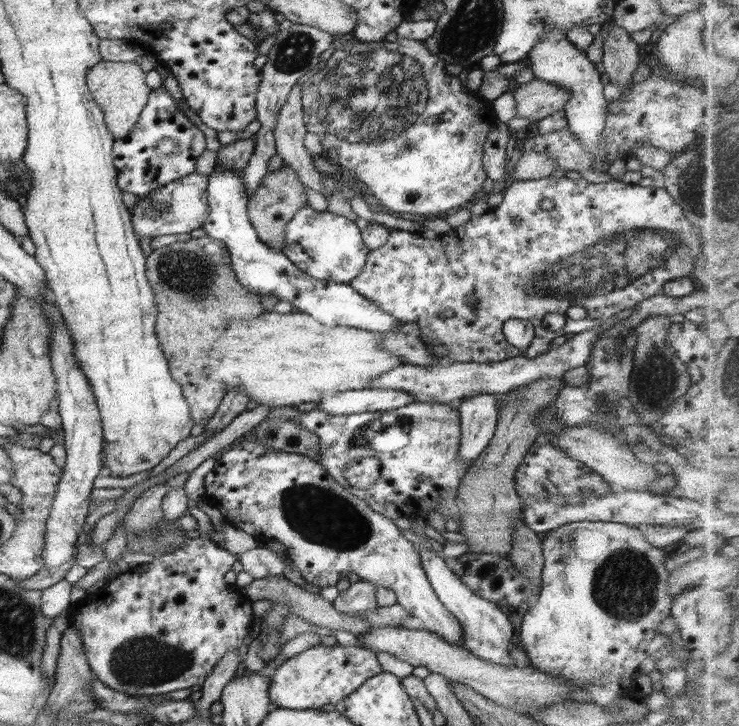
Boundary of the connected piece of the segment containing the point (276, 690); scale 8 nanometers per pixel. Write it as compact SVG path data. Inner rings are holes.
M320 643L282 661L270 673L270 702L277 708L322 710L326 704L342 702L354 690L358 690L363 682L380 674L383 667L380 663L378 654L368 648L340 644L328 647Z

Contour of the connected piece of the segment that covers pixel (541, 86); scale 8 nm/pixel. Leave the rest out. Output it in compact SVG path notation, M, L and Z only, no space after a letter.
M536 78L526 83L514 83L511 89L518 117L528 118L531 122L546 120L550 115L564 110L570 99L570 92L562 86Z

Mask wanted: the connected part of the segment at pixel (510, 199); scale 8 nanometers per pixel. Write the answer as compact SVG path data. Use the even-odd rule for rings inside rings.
M546 177L538 180L518 180L512 182L505 193L503 200L496 208L492 208L489 212L482 215L472 215L471 219L460 226L450 227L450 229L442 235L437 235L434 239L428 239L424 234L410 233L402 230L391 229L388 240L378 248L369 249L365 266L362 272L350 281L350 286L357 290L364 298L368 298L370 302L374 302L378 308L382 308L384 312L392 314L398 322L402 320L404 324L412 324L416 322L420 326L421 338L423 342L434 344L434 346L444 346L448 350L447 356L450 356L451 362L466 363L493 363L505 361L520 355L526 358L539 357L549 351L552 347L550 342L558 336L565 334L580 334L587 330L594 329L604 322L610 322L614 319L617 312L626 310L636 306L636 303L642 302L651 296L660 294L664 290L664 285L675 279L690 277L692 269L694 269L694 259L700 255L702 249L702 238L698 234L698 228L684 216L681 206L668 191L664 188L655 186L644 187L639 184L626 184L622 181L608 181L602 183L590 183L585 179L573 180L568 177L556 178ZM542 200L552 200L554 207L551 210L542 210L540 202ZM570 306L582 306L582 310L586 310L585 318L578 318L573 321L566 315L566 310ZM446 310L452 310L452 316L444 316ZM550 312L558 312L562 314L566 320L565 325L558 331L546 331L542 327L542 319ZM518 318L520 320L529 320L534 327L535 335L530 342L530 346L525 349L512 346L504 333L502 332L502 324L506 320Z

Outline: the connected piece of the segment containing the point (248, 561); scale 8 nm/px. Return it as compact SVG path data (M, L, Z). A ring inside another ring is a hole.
M263 545L237 555L237 560L242 563L244 572L248 572L255 579L280 577L284 574L285 557L278 556Z

